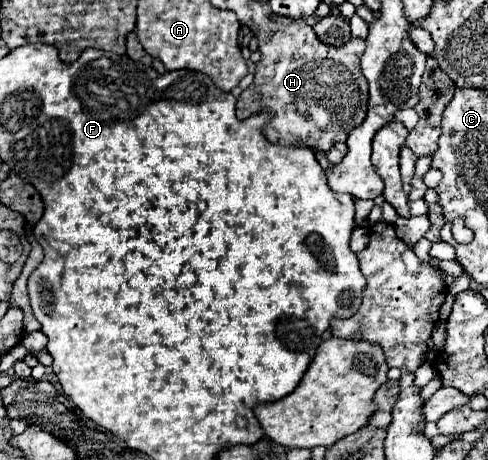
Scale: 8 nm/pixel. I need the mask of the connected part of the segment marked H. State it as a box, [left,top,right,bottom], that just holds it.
[237,24,369,154]

